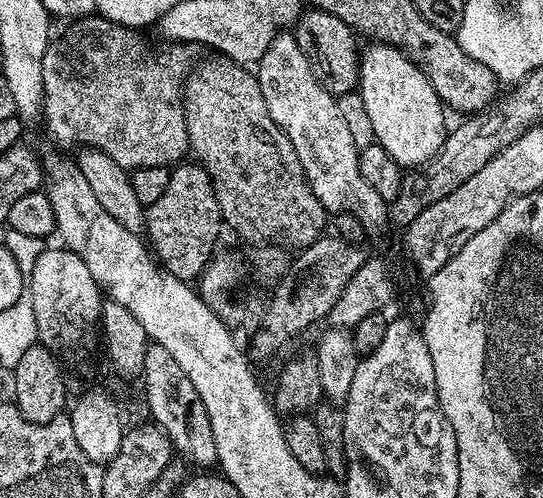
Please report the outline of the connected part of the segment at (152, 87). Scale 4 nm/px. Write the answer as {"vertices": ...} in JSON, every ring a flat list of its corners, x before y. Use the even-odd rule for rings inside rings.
{"vertices":[[80,18,74,21,73,26,68,27,71,28,68,30,64,36,56,35,54,39,52,39,51,43,47,45,47,49,45,50,45,62,41,62,41,78,43,79,43,111,41,113,41,120,42,123,47,123,47,132,51,136,55,136,55,140,57,143,60,144,58,147,60,149,63,148,71,148,74,144,83,144,79,146,86,146,88,149,91,150,98,150,100,152,104,152,109,156,109,158,113,158,113,162,117,162,117,166,121,166,122,168,126,168,128,170,134,170,136,168,144,168,145,166,175,166,180,163,184,159,183,155,188,155,189,152,189,141,187,139,187,123,185,122,185,114,183,113,183,85,185,83,185,77,188,75,189,68,186,68,183,65,183,52,184,50,182,47,175,46,172,52,159,52,156,56,147,56,143,57,143,48,139,45,139,40,134,31,129,28,122,28,119,24,114,24,111,20,105,20,102,18]]}

